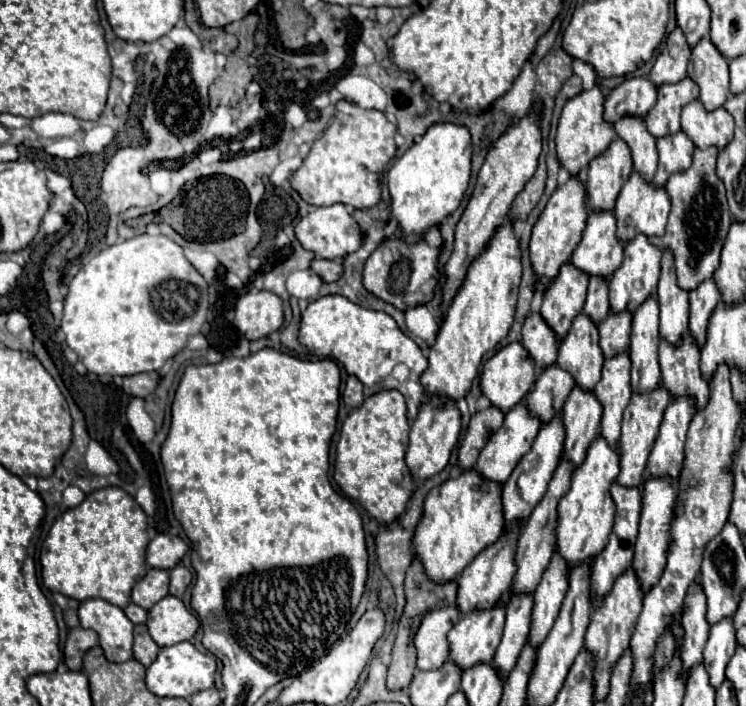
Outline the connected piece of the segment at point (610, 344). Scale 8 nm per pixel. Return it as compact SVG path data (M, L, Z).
M630 312L608 314L608 318L600 322L598 332L600 332L600 348L604 358L612 358L628 350L630 324L632 324Z

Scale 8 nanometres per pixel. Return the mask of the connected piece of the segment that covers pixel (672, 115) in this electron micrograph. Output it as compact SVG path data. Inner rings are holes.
M684 78L678 84L664 84L664 86L660 86L658 88L658 102L650 110L650 114L646 116L646 128L648 128L648 132L654 138L664 138L664 136L676 134L680 130L680 110L688 102L692 102L692 100L698 100L698 86L690 78Z

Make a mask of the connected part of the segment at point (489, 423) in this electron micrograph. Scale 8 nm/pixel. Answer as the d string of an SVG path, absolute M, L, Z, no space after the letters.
M494 406L472 416L470 426L468 426L464 440L460 444L460 450L458 450L458 466L462 470L474 468L474 464L480 456L480 450L486 446L490 434L494 434L494 430L498 430L498 426L502 426L502 422L504 422L504 414Z

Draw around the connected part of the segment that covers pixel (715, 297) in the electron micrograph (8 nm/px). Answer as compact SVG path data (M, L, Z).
M714 280L702 282L694 292L690 292L690 334L698 338L698 348L706 342L706 322L710 320L710 310L720 302L720 292Z

